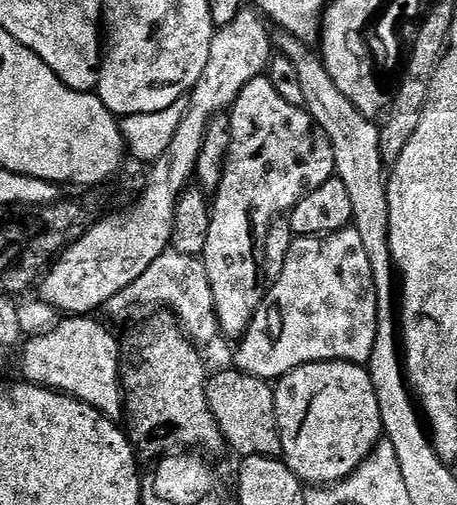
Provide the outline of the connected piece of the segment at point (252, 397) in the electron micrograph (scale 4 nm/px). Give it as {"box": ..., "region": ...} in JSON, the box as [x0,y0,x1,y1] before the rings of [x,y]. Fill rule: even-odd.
{"box":[205,367,281,458],"region":[[[236,367],[225,369],[205,382],[207,403],[219,431],[225,436],[225,444],[238,453],[238,458],[281,457],[281,436],[275,411],[275,389],[270,382],[242,373]]]}

